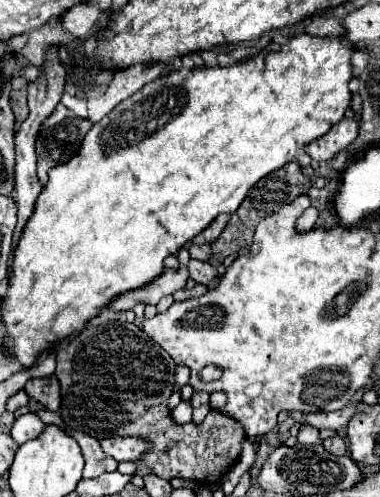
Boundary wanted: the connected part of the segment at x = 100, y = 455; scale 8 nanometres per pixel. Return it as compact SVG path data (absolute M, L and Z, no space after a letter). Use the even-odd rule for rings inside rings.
M75 431L73 433L77 443L83 449L83 457L85 457L85 469L83 469L83 479L93 479L99 477L107 471L115 471L117 469L117 461L111 459L109 455L105 455L99 447L99 441L87 433Z

